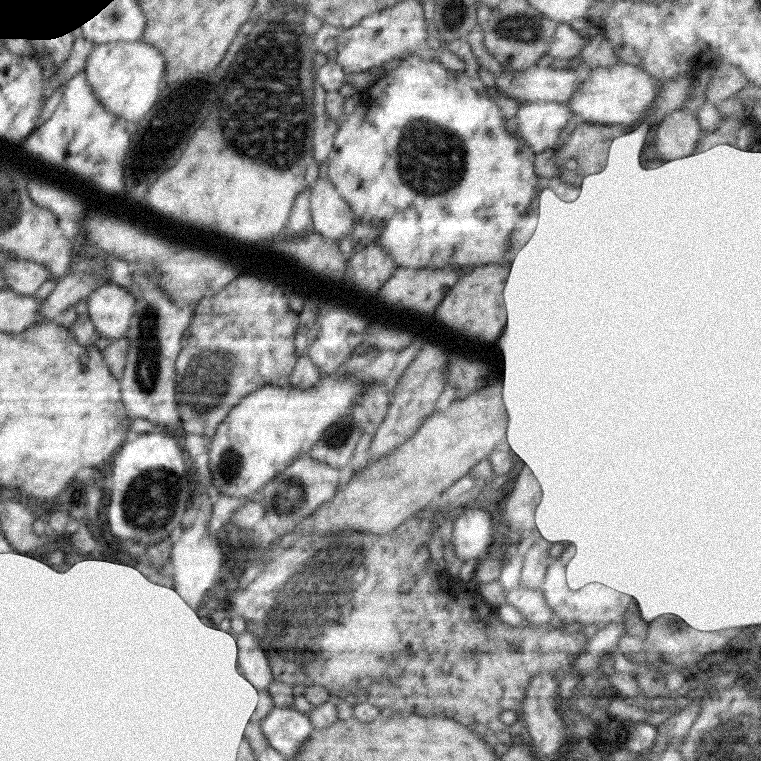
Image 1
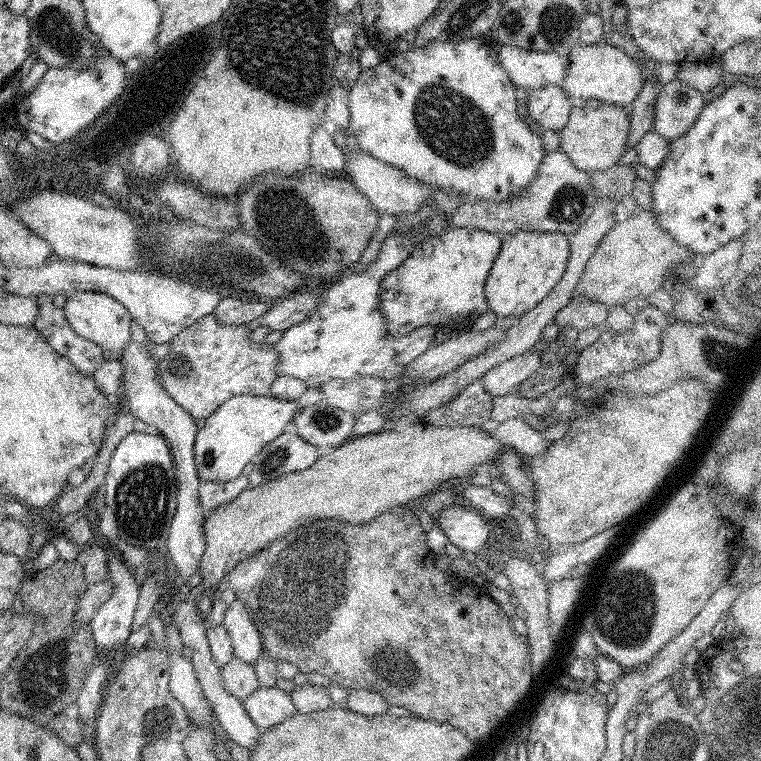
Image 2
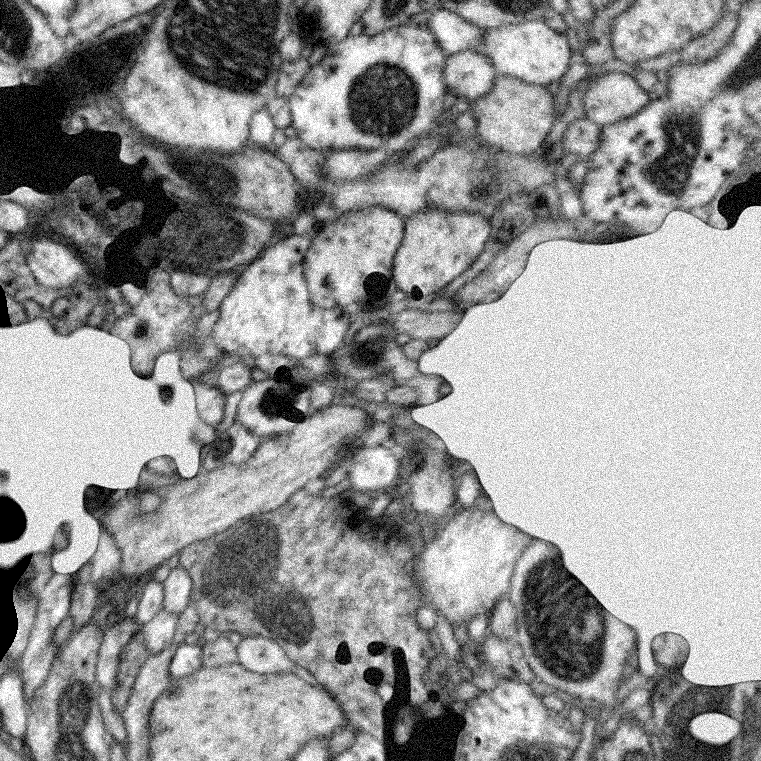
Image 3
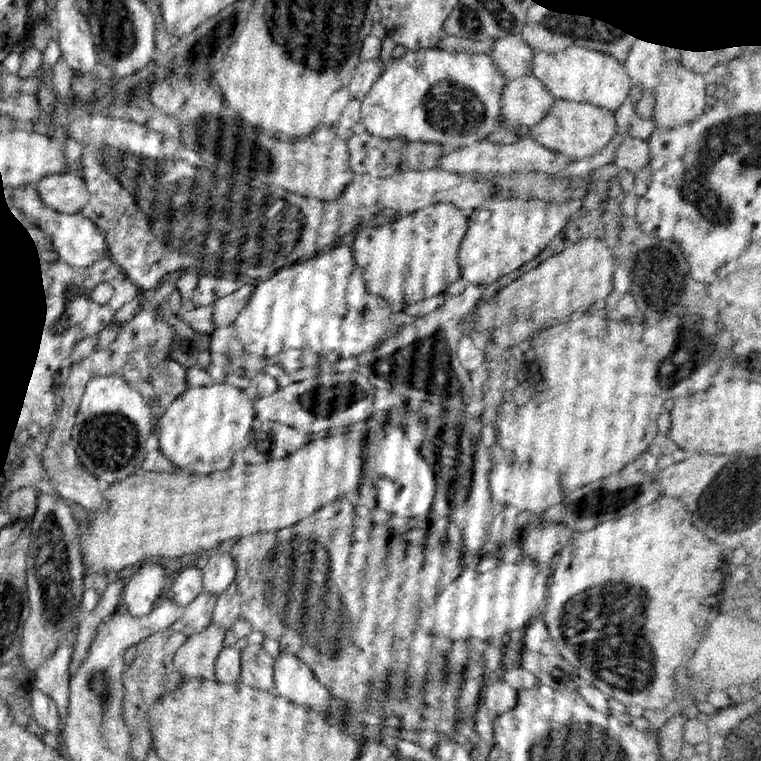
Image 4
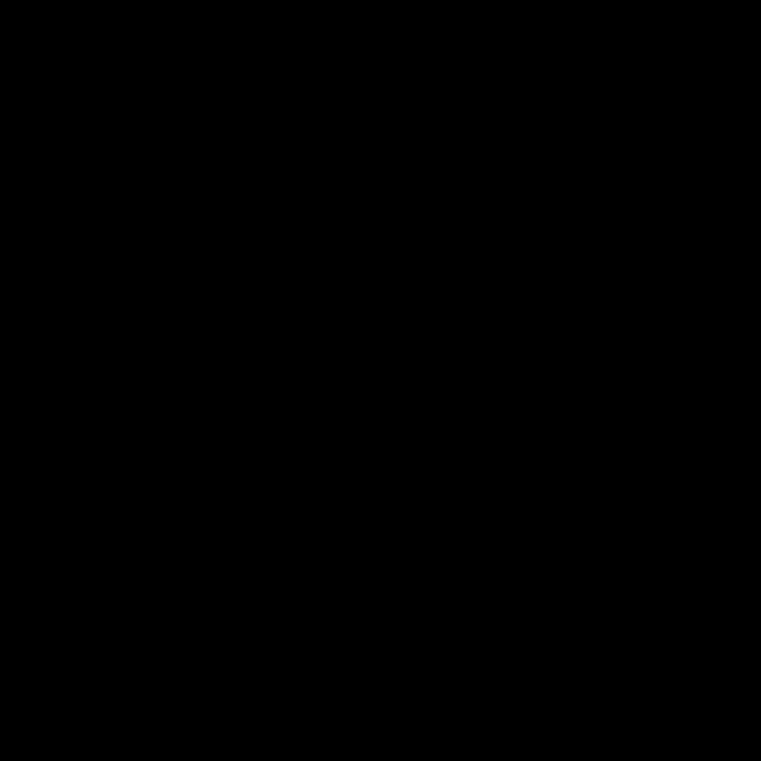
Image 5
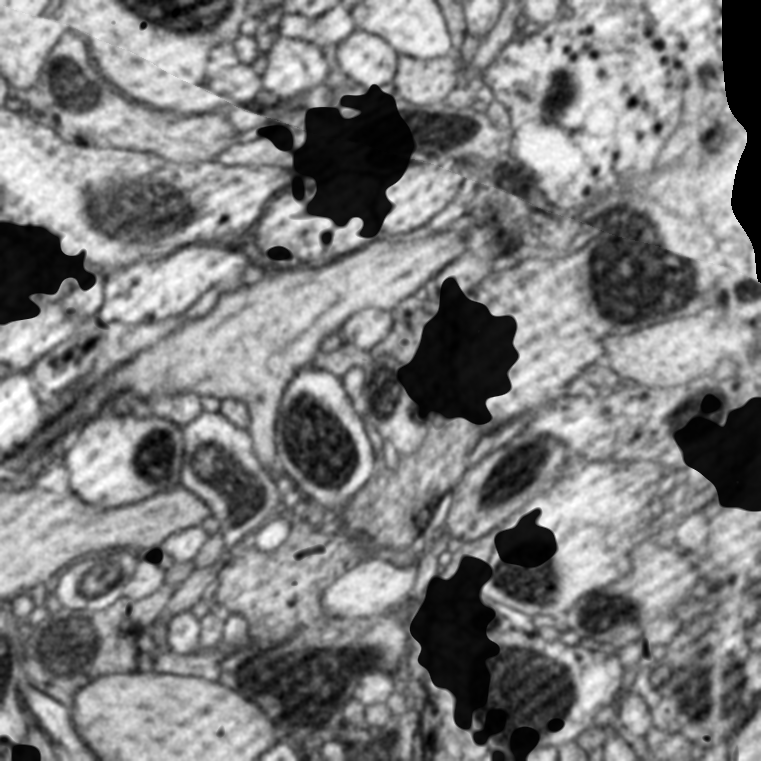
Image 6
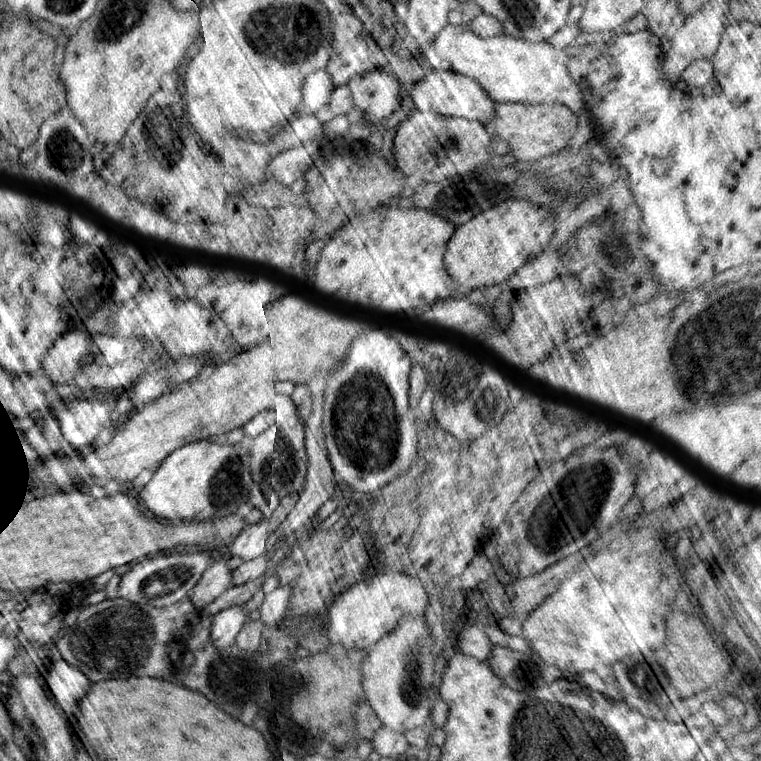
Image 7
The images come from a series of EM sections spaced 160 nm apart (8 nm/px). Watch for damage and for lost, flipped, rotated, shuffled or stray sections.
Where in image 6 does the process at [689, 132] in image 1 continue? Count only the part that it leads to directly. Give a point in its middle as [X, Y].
[540, 5]

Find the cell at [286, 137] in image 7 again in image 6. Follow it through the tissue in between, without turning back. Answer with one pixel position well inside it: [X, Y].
[240, 83]

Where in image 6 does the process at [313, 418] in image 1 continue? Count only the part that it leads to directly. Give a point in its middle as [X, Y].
[119, 461]

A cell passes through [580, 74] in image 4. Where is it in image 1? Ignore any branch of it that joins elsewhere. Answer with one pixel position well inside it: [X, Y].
[618, 94]

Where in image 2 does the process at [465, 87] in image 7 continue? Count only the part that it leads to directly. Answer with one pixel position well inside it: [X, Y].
[550, 109]

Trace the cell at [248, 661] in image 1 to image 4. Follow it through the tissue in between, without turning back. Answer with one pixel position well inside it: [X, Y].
[220, 572]

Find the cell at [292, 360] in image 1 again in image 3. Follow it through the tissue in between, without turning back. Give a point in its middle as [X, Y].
[161, 339]

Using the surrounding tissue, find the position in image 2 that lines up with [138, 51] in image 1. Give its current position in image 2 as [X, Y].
[146, 0]

